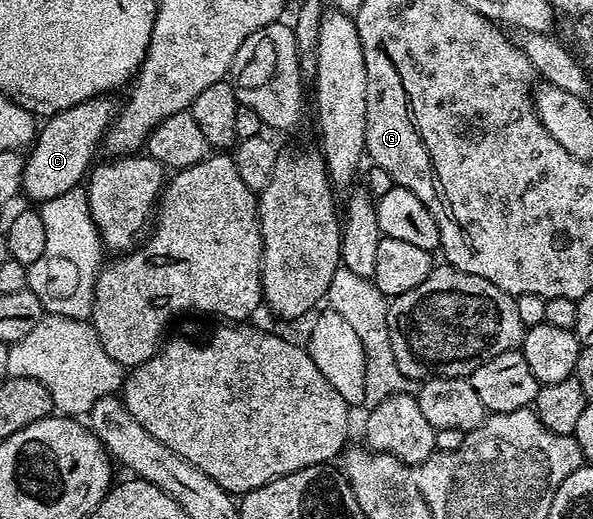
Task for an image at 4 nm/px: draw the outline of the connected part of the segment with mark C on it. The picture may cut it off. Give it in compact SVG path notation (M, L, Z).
M110 95L94 96L69 110L61 110L55 116L42 121L37 135L21 164L23 192L31 200L54 201L59 196L74 193L84 183L93 161L95 150L103 143L103 136L117 115L117 104Z

